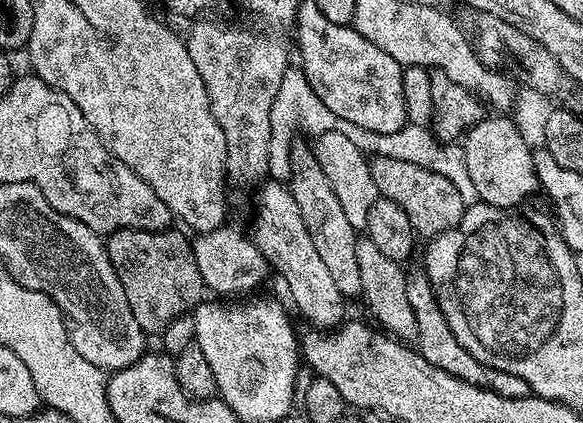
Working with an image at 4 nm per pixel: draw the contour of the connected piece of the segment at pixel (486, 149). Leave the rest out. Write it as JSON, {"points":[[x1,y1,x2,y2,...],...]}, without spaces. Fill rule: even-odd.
{"points":[[487,115,480,123,473,125,461,142,467,159,469,176,478,192,478,201,484,205,500,207,507,211,521,203,539,188,534,149,530,142,520,135,517,124,510,115]]}

